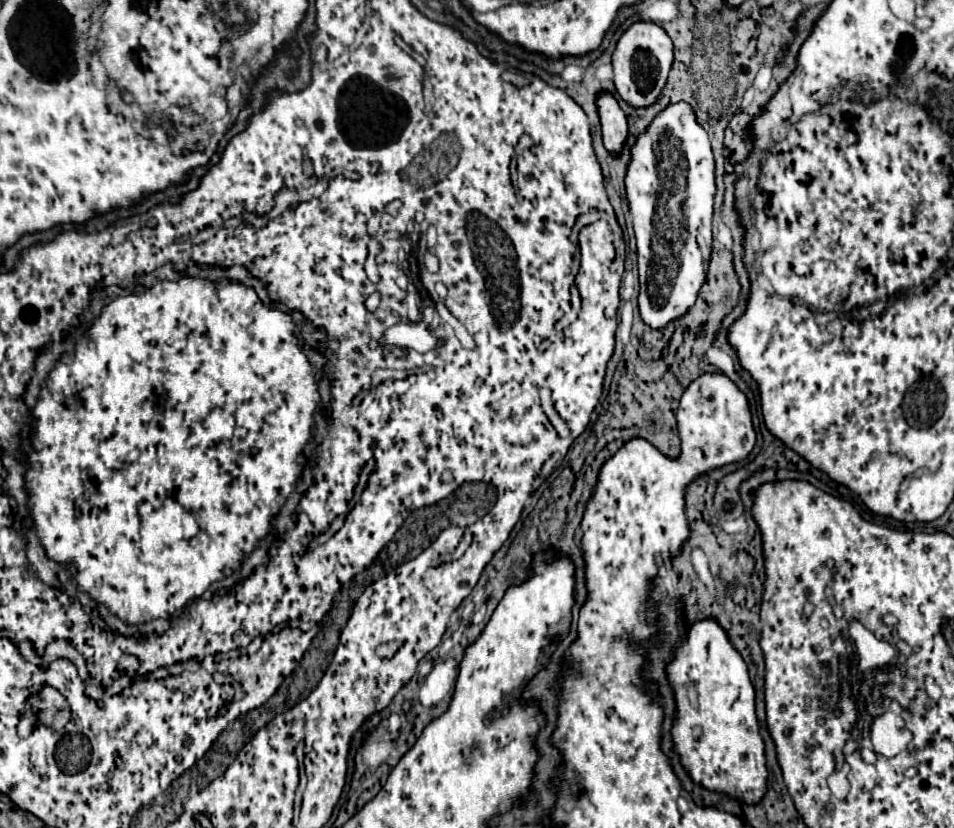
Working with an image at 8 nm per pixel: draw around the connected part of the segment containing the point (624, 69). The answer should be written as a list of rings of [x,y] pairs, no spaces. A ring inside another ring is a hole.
[[[637,22],[617,42],[613,52],[615,88],[631,108],[647,108],[659,102],[673,64],[673,42],[657,24]]]

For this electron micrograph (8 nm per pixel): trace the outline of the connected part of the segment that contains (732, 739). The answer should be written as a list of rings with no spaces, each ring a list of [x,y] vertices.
[[[715,620],[695,622],[687,636],[677,644],[675,652],[677,656],[667,666],[667,676],[677,696],[677,718],[671,732],[681,762],[691,768],[687,772],[701,786],[727,792],[729,796],[747,804],[759,802],[767,786],[767,768],[763,756],[763,740],[759,736],[759,722],[755,716],[755,689],[741,654],[731,646],[725,630]]]

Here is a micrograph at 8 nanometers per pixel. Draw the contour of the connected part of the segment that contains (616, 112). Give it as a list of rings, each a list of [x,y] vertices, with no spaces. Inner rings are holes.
[[[601,94],[597,98],[597,106],[601,116],[601,128],[603,128],[603,144],[609,150],[609,154],[617,156],[621,154],[623,142],[629,136],[627,118],[611,94]]]

